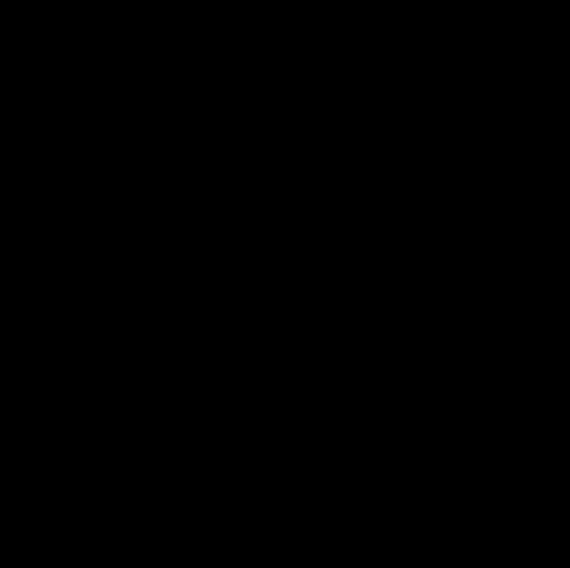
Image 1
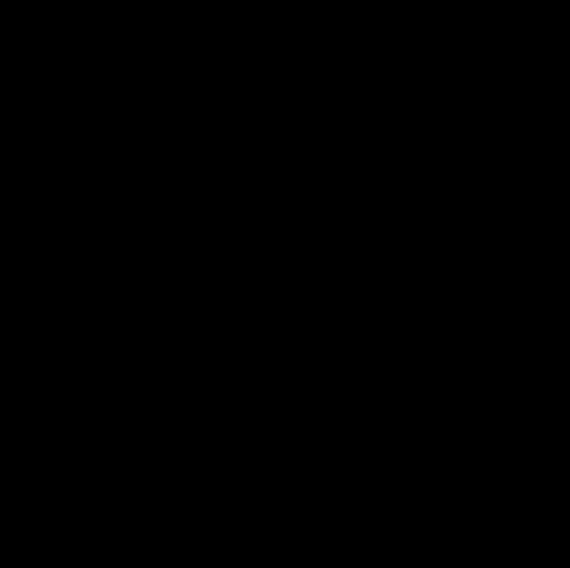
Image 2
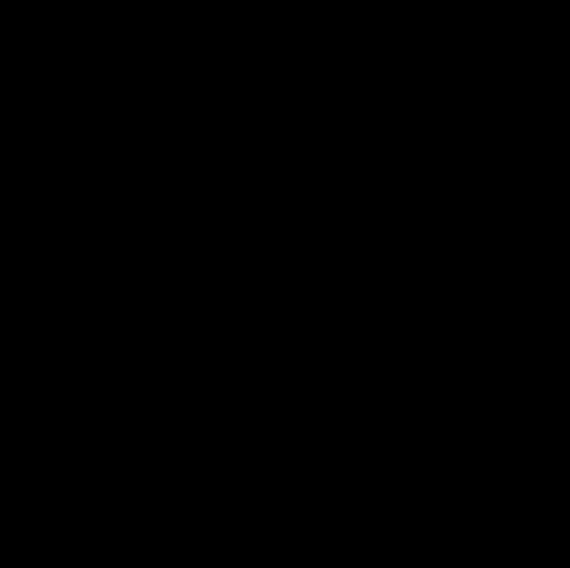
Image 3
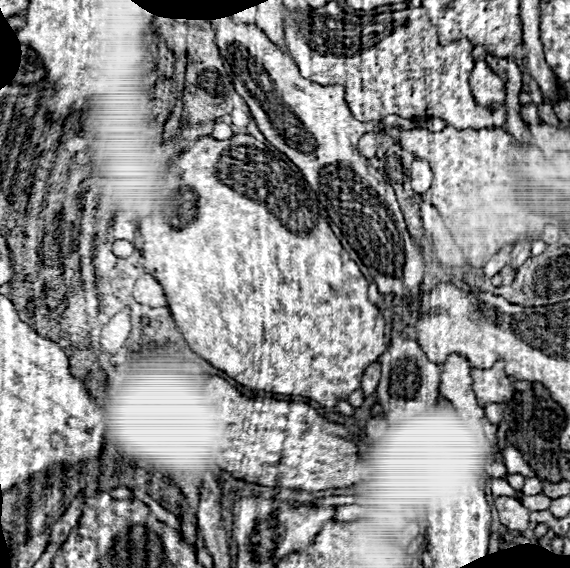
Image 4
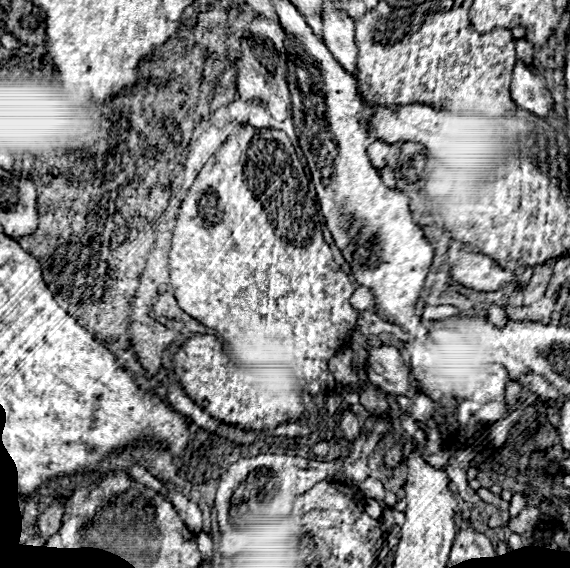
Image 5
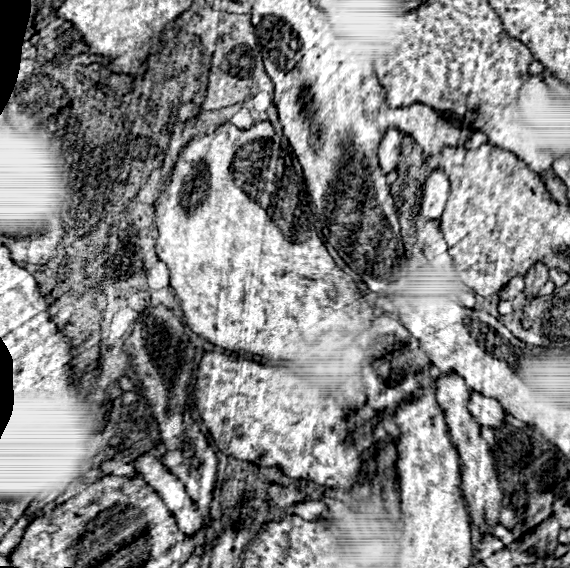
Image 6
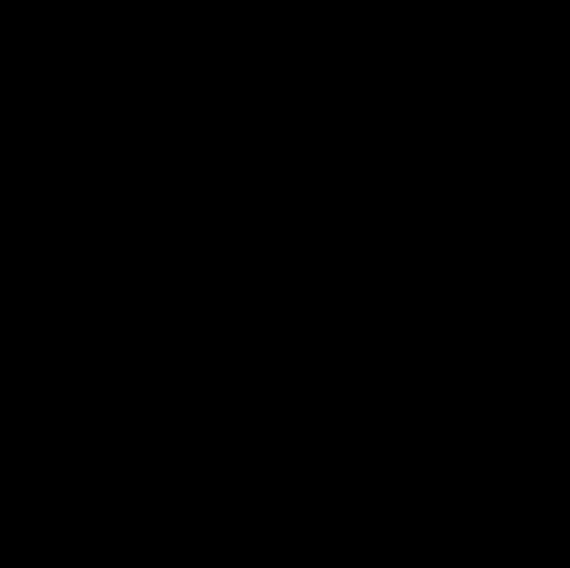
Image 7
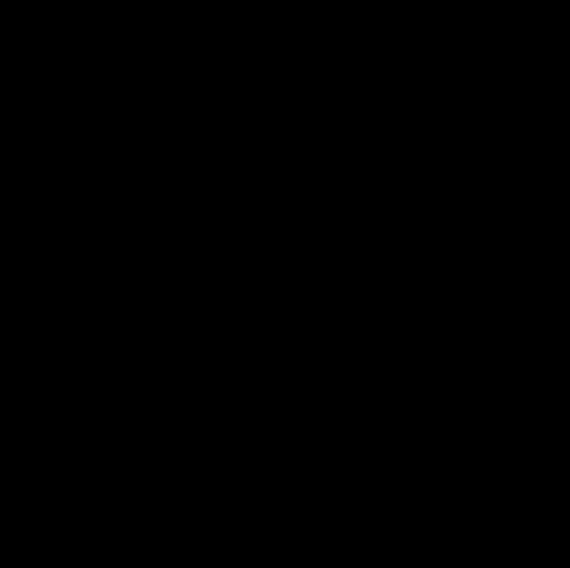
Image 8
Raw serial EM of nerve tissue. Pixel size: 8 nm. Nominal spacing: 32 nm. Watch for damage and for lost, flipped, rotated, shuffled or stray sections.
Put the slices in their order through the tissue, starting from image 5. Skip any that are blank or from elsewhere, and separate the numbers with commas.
5, 4, 6

